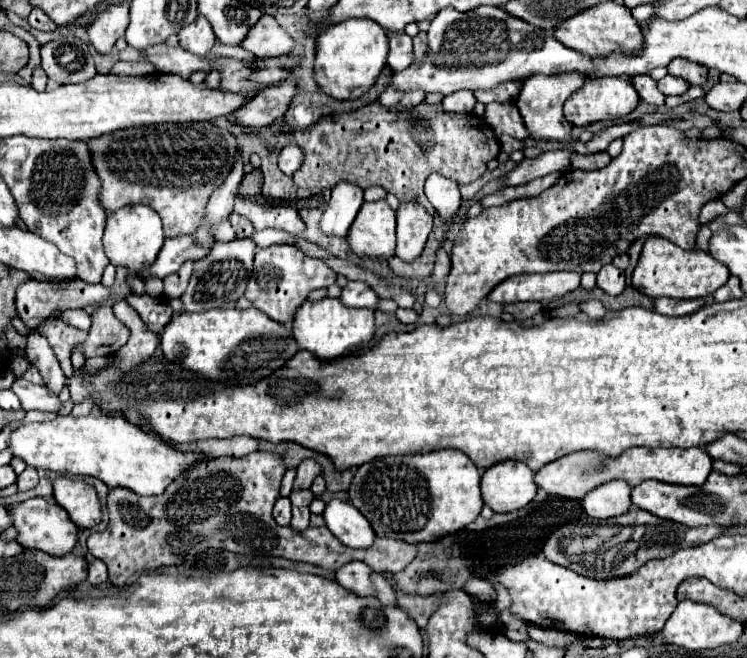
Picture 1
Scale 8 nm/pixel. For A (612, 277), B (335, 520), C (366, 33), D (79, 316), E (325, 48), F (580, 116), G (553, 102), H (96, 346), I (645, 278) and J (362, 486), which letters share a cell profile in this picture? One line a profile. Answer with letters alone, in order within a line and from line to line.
A
B
C E
D
F
G
H
I
J

